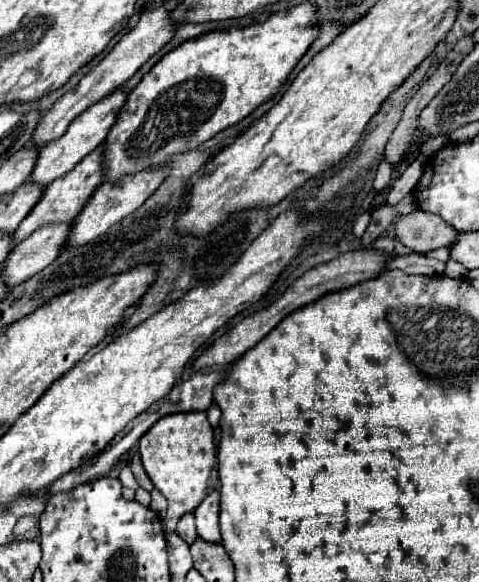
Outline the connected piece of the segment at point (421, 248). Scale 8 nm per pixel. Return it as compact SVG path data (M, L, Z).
M423 210L405 214L397 222L397 238L407 248L419 254L427 254L441 246L449 246L455 234L457 230L453 226L443 222L439 216L423 212Z

